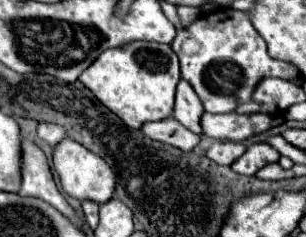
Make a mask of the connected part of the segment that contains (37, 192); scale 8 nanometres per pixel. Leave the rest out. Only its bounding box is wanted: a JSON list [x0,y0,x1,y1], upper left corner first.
[18,139,74,219]

